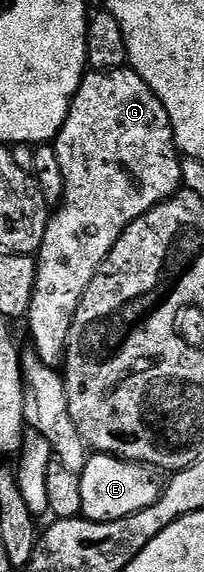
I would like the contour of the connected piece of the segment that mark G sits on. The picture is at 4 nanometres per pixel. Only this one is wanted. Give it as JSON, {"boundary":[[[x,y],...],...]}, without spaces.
{"boundary":[[[131,67],[115,68],[109,72],[89,71],[68,111],[66,122],[54,141],[58,165],[64,179],[62,203],[51,213],[46,234],[35,257],[36,281],[28,307],[26,323],[32,335],[31,347],[46,366],[59,369],[64,362],[74,314],[102,262],[118,242],[118,238],[135,220],[142,218],[154,206],[181,191],[181,153],[176,151],[170,114],[158,102],[154,90],[142,82]]]}

